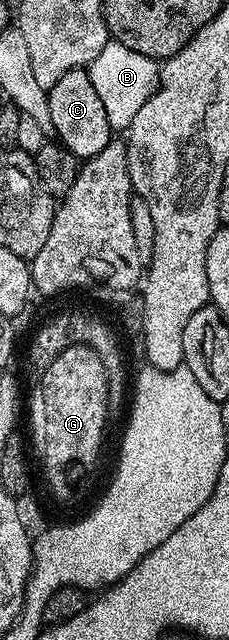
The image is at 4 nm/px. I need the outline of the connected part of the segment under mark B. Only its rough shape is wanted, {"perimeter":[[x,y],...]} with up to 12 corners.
{"perimeter":[[113,41],[88,70],[114,129],[152,97],[159,60]]}

